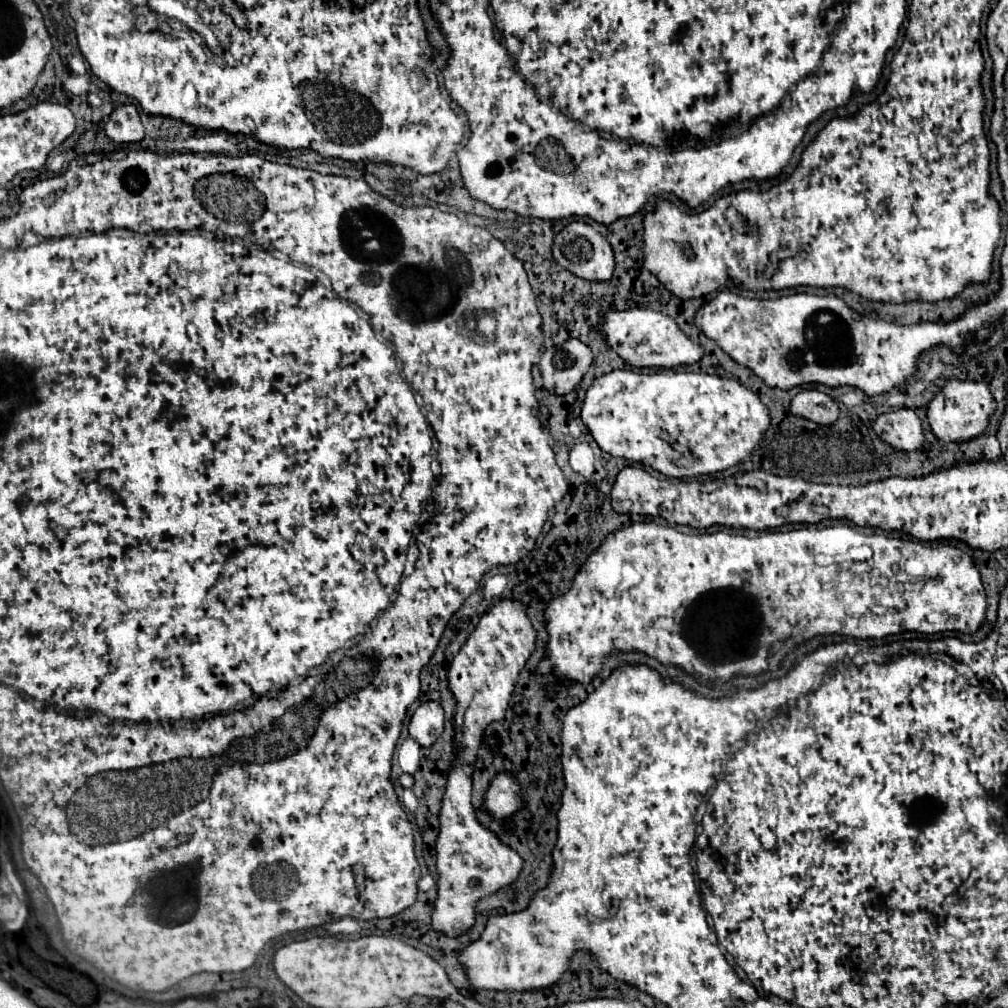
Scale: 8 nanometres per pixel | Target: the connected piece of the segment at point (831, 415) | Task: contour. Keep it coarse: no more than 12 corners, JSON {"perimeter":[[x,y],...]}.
{"perimeter":[[805,389],[791,399],[791,413],[831,425],[839,407],[829,395]]}

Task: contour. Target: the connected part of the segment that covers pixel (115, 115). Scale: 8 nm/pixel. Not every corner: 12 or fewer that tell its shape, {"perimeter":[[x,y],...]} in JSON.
{"perimeter":[[133,103],[119,105],[105,123],[115,143],[137,143],[143,125]]}

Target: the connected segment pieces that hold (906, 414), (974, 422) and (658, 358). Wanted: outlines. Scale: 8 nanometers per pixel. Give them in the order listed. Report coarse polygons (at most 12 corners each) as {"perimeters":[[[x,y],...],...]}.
{"perimeters":[[[895,409],[873,421],[893,449],[913,451],[925,441],[921,419]],[[945,379],[925,405],[941,441],[983,433],[995,401],[985,383]],[[609,311],[601,333],[631,367],[703,355],[669,315]]]}

